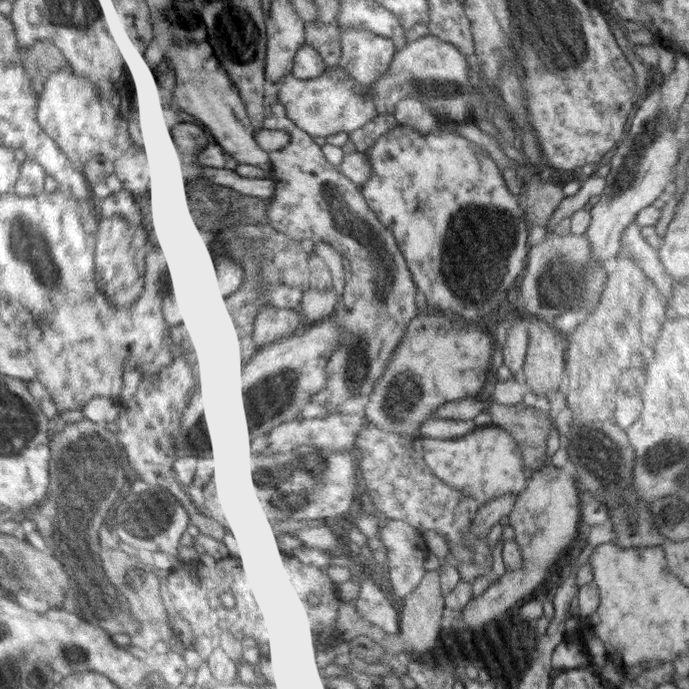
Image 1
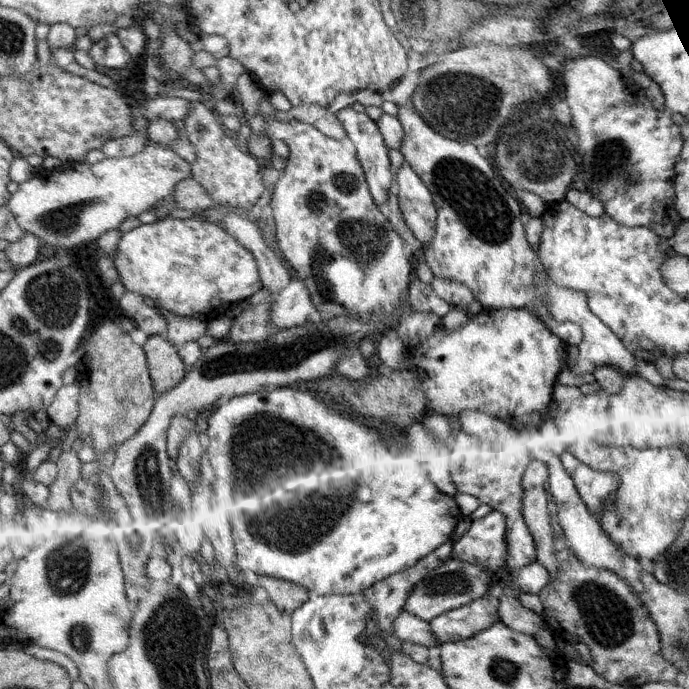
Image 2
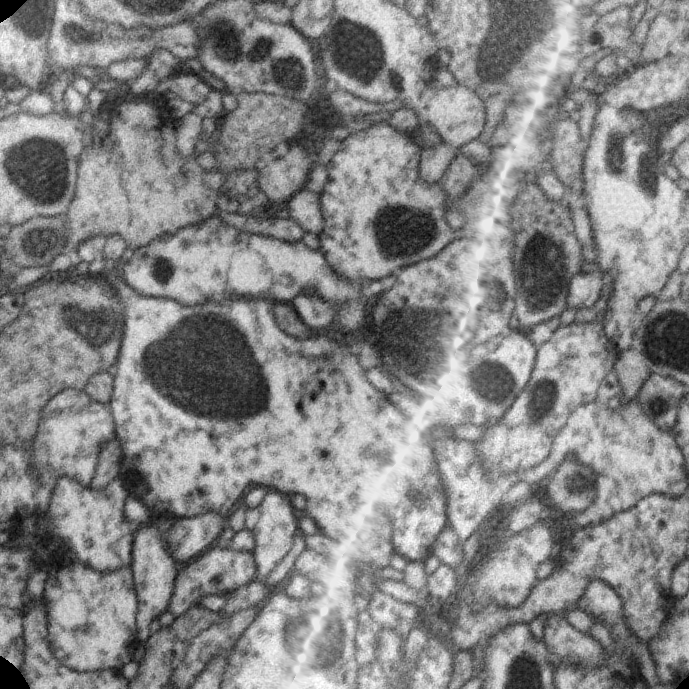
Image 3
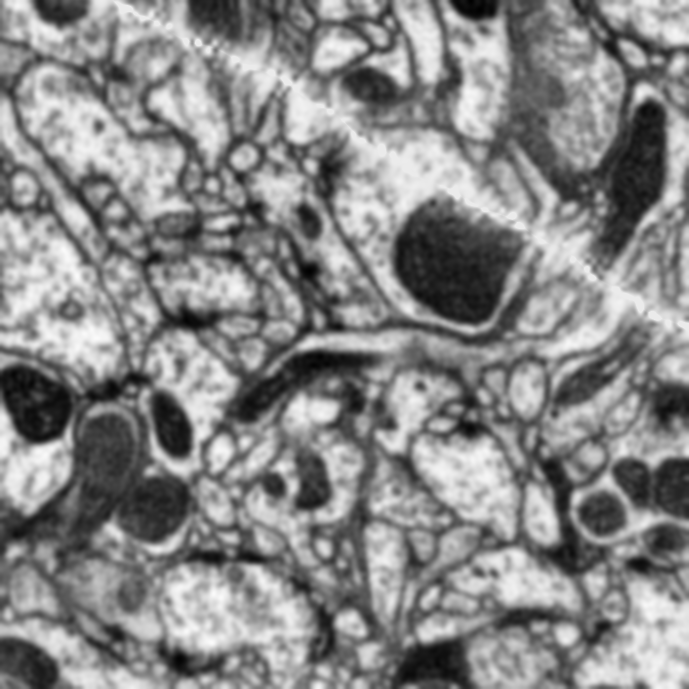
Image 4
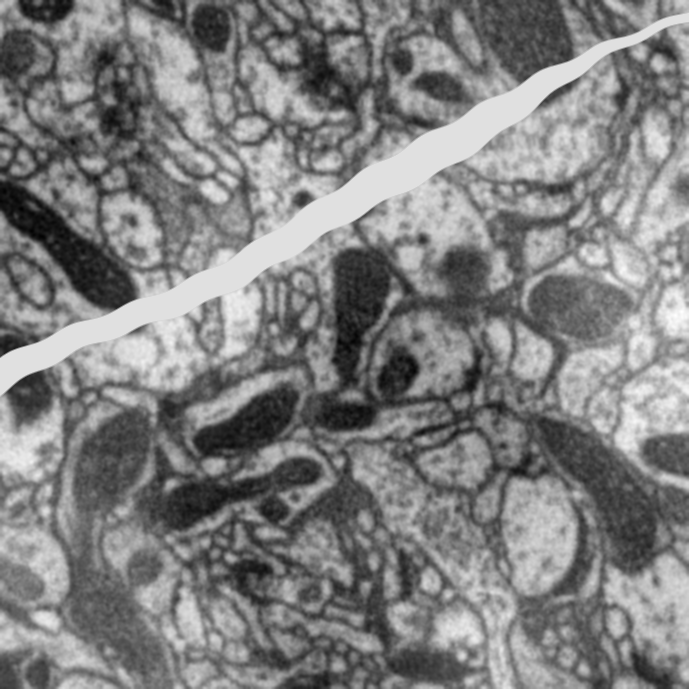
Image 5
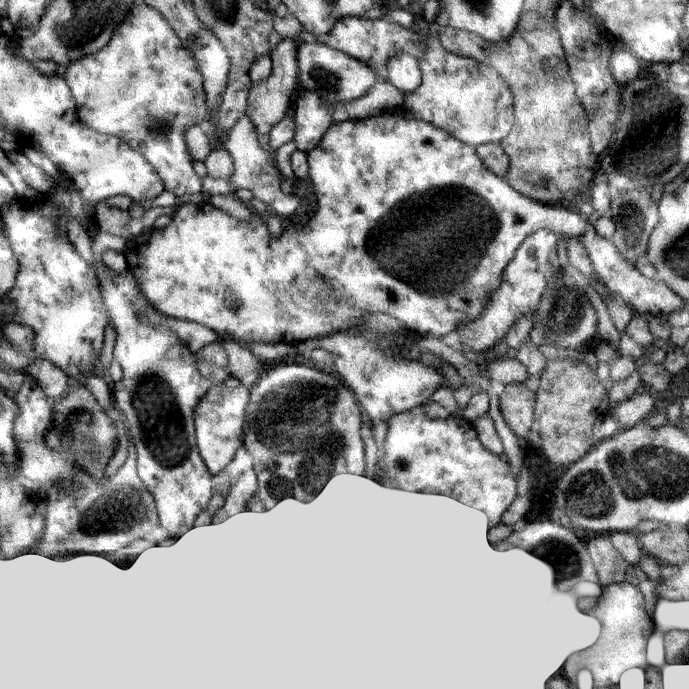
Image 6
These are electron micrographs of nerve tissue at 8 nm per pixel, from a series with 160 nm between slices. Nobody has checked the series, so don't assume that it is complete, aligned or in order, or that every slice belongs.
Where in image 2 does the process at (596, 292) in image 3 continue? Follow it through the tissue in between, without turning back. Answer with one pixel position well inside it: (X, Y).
(371, 151)

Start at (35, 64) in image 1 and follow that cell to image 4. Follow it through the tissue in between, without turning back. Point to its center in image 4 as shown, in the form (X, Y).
(7, 60)

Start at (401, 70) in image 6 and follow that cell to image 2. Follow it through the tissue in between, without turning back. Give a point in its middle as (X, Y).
(418, 631)

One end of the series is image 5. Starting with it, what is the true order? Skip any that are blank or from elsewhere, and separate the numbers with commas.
5, 1, 4, 2, 6, 3

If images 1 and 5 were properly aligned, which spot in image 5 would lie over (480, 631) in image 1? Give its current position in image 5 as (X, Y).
(478, 654)

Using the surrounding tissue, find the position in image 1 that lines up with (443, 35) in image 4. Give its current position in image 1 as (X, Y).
(466, 29)

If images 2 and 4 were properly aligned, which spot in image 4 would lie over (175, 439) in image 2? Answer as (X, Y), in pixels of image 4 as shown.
(543, 329)

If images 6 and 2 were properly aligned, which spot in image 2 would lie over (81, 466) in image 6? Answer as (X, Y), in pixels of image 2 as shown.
(527, 127)

